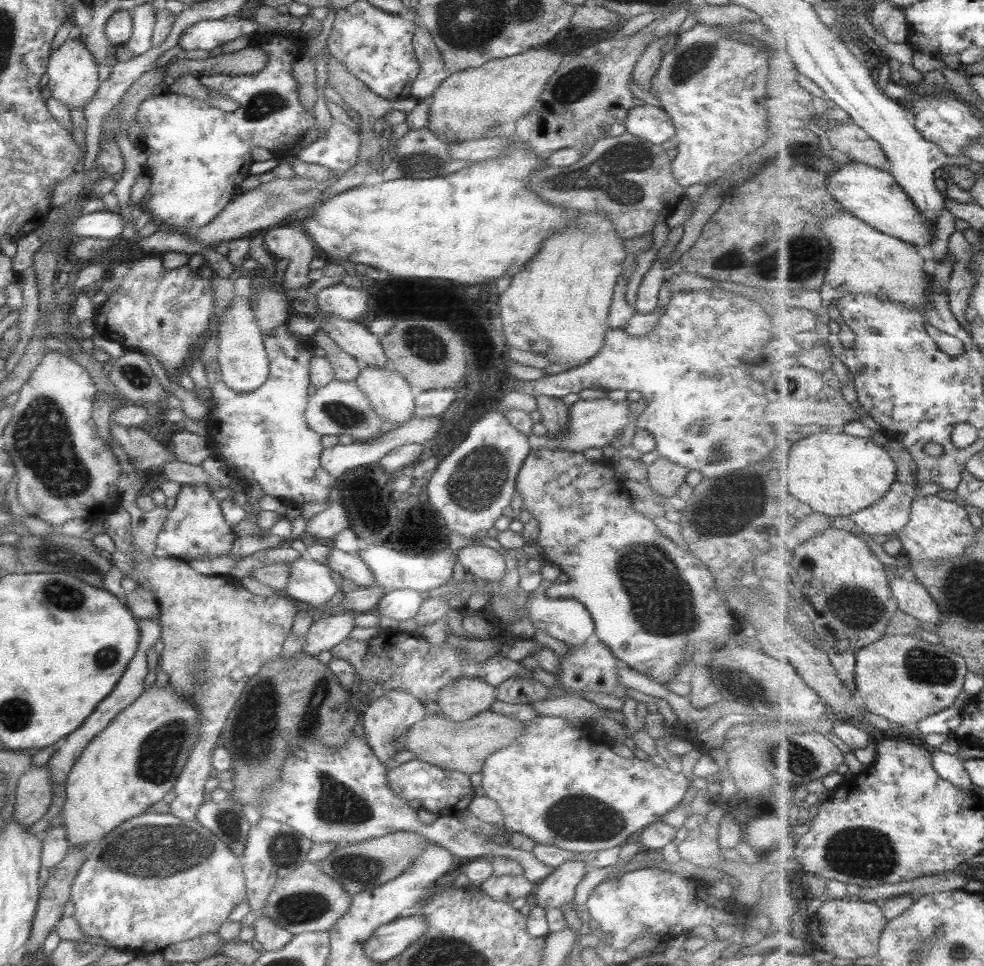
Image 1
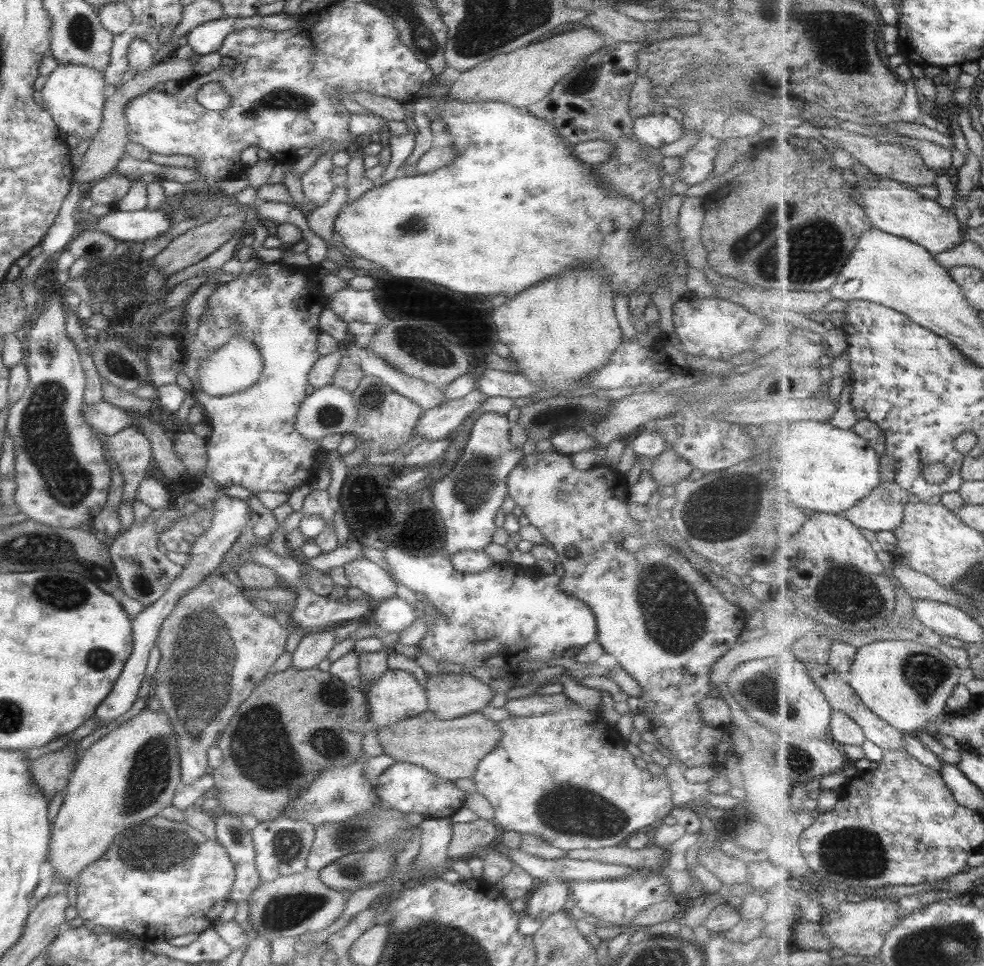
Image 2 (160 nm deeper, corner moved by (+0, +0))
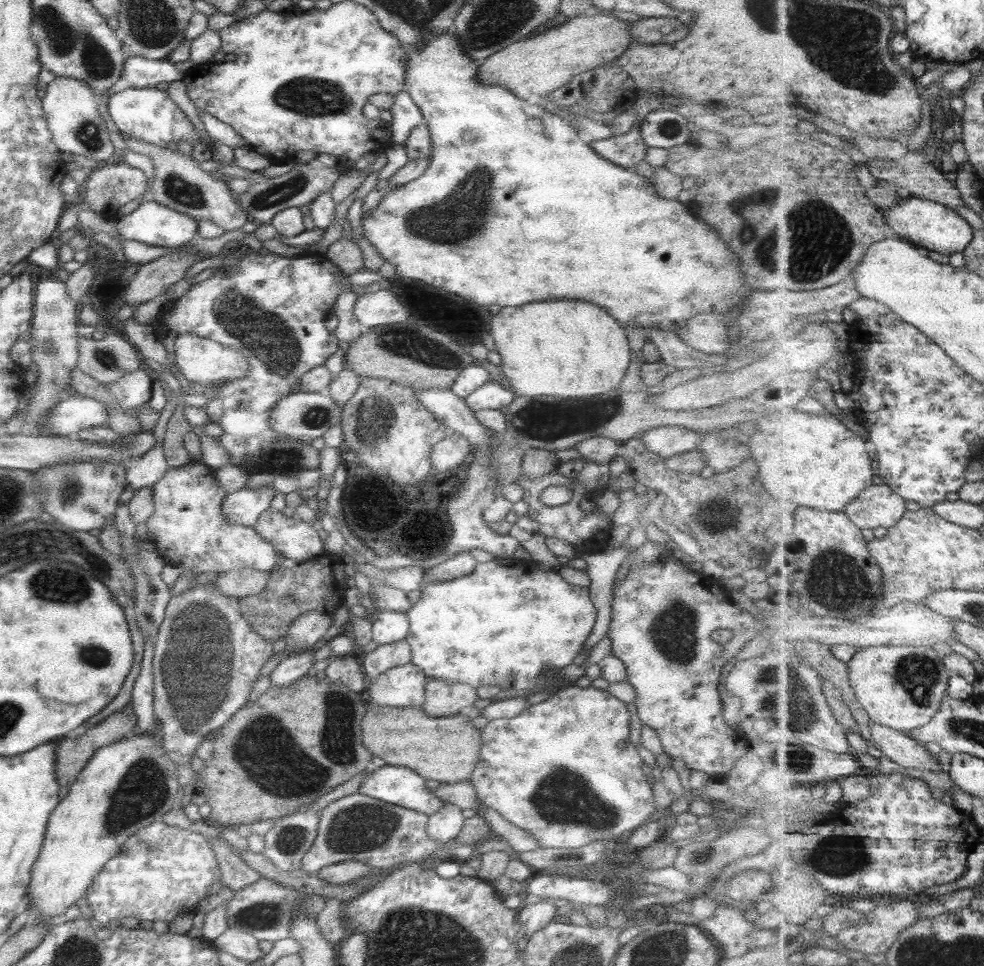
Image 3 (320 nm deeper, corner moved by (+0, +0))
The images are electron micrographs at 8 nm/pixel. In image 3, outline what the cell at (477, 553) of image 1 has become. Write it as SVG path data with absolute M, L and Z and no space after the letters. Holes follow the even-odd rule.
M467 551L455 553L455 556L446 558L441 564L425 570L419 591L431 583L441 583L469 574L475 563L475 559Z

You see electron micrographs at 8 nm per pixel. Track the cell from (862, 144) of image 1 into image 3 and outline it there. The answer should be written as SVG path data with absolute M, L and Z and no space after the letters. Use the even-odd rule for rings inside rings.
M908 152L903 158L898 158L897 160L869 158L865 164L875 178L886 181L886 186L890 188L899 186L907 189L913 197L931 199L956 210L957 208L966 206L965 200L963 200L961 192L957 190L952 176L949 176L941 169L935 168L935 166L933 166L934 160L934 157L925 152Z

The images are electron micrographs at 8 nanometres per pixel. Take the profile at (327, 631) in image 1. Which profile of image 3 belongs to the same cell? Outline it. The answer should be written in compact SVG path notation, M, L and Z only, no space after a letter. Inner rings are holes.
M310 647L293 653L286 653L268 674L270 686L283 688L303 677L313 665L312 654L314 651L315 647Z

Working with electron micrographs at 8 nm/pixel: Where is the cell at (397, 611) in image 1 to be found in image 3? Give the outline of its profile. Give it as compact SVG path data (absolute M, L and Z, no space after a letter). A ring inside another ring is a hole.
M373 610L371 618L371 640L377 646L403 640L407 636L408 620L405 614L393 610Z

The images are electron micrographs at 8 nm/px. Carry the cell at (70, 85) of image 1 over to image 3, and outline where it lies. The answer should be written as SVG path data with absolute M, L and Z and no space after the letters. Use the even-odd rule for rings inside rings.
M55 77L43 92L43 116L51 140L59 152L77 156L86 156L93 160L113 160L116 151L108 139L104 122L95 109L94 92L85 82L79 79Z

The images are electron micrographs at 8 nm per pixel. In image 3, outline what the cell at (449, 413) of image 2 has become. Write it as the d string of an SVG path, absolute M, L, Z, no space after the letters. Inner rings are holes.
M489 380L479 385L473 392L462 397L463 402L471 412L474 410L504 410L515 395L507 386Z

